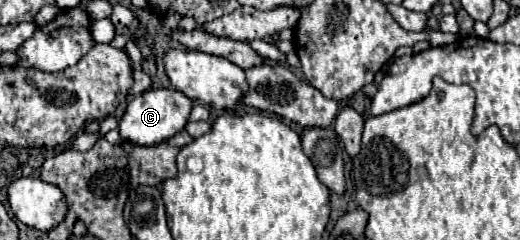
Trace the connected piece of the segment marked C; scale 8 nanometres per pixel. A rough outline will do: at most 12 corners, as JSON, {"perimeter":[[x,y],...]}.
{"perimeter":[[172,88],[128,102],[124,142],[156,146],[186,126],[192,100]]}

